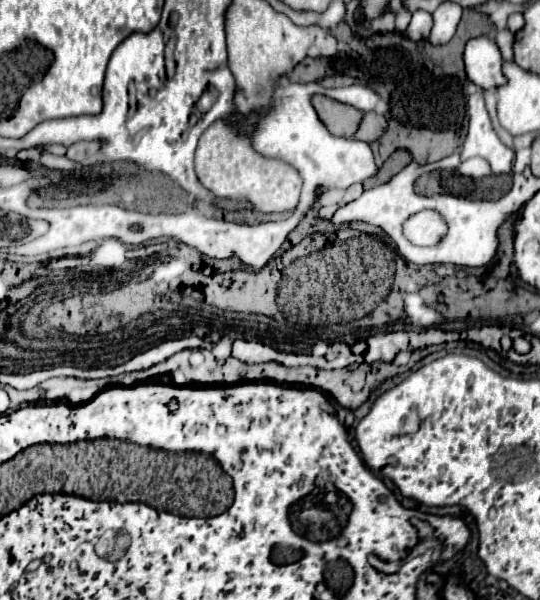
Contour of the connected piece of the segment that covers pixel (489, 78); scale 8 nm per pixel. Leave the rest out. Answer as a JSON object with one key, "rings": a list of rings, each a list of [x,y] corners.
{"rings":[[[477,37],[467,43],[465,69],[469,81],[481,89],[497,89],[503,85],[503,57],[497,43],[489,37]]]}

